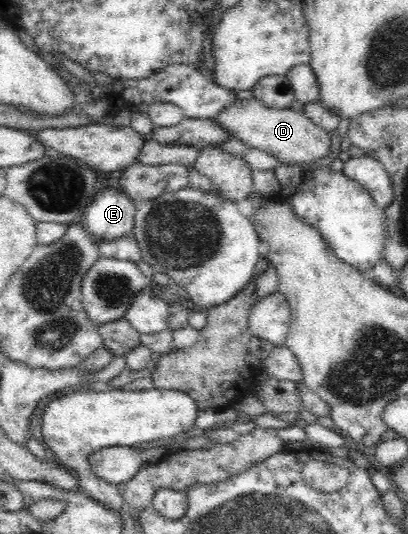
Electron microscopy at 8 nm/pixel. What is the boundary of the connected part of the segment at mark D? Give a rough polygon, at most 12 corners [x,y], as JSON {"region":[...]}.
{"region":[[236,100],[212,120],[282,163],[332,155],[328,132],[291,108]]}

